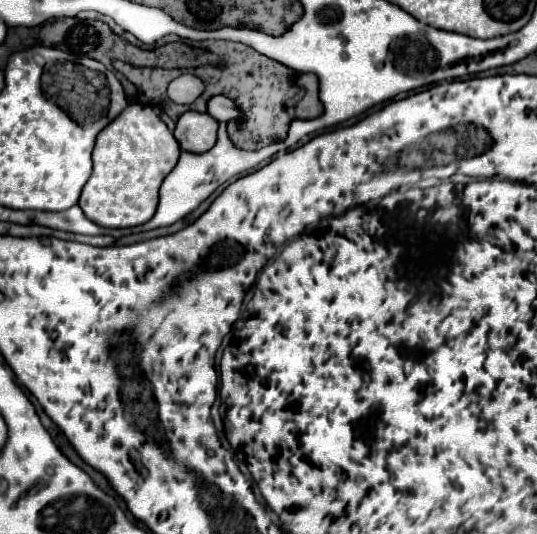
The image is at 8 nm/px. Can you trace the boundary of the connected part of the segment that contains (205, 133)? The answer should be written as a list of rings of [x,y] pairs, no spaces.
[[[184,112],[176,122],[174,136],[182,150],[206,152],[216,142],[216,130],[218,130],[218,122],[214,122],[214,118],[210,118],[208,114]]]

